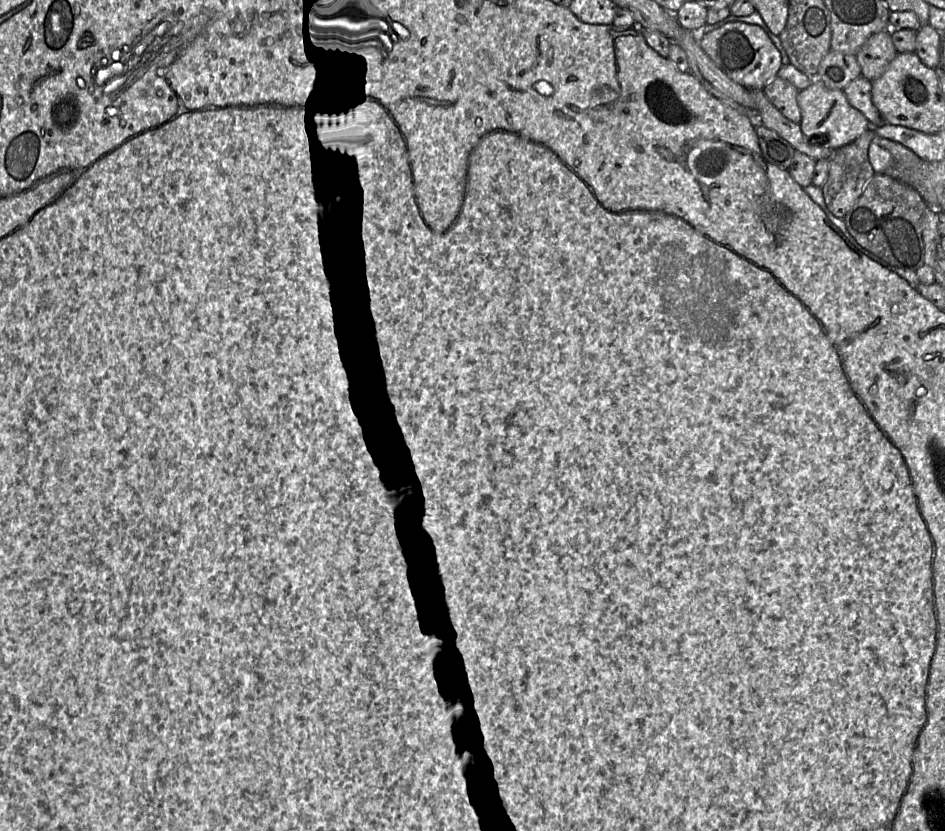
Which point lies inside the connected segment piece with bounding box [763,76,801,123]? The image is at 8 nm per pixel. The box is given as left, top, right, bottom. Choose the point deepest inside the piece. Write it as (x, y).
(781, 93)

